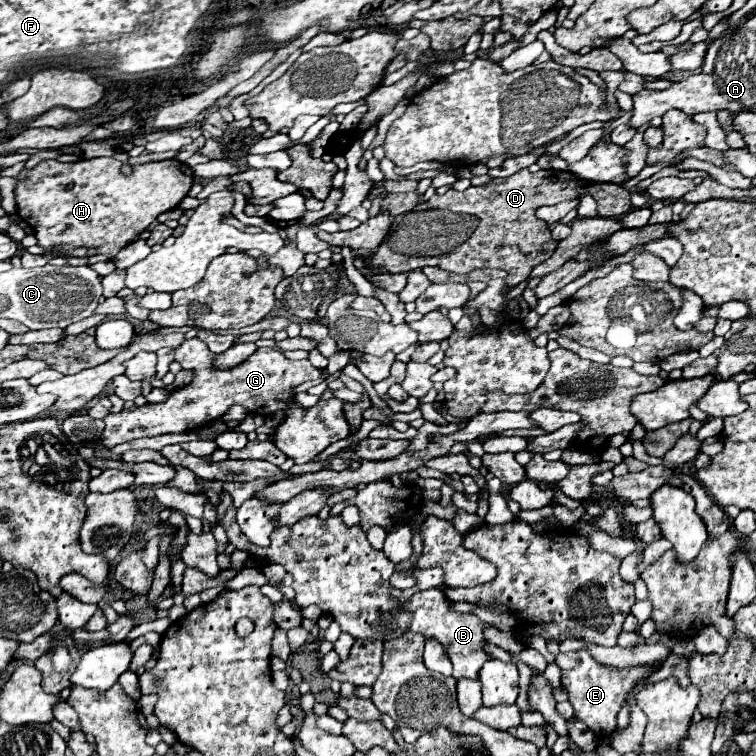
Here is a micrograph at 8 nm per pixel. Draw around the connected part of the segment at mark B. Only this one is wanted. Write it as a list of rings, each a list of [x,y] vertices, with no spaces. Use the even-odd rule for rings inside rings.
[[[430,588],[422,594],[414,594],[410,600],[402,604],[402,610],[412,614],[412,622],[408,626],[410,632],[422,634],[426,640],[434,638],[438,640],[444,650],[448,652],[448,658],[454,666],[454,678],[478,678],[478,672],[486,660],[492,660],[490,654],[484,652],[484,622],[474,614],[460,614],[452,610],[450,602],[444,600],[442,592],[438,588]]]

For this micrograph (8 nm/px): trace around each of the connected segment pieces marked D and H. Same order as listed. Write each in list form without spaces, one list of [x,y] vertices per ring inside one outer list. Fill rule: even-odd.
[[[520,170],[520,174],[512,174],[510,178],[496,178],[486,186],[470,186],[464,192],[448,190],[444,196],[434,194],[430,200],[420,202],[418,208],[410,210],[408,214],[400,214],[392,220],[390,232],[386,242],[382,242],[370,258],[370,270],[374,272],[412,272],[424,266],[438,266],[446,272],[468,274],[476,268],[502,268],[508,272],[505,278],[508,286],[516,286],[530,276],[530,270],[548,260],[556,250],[556,240],[550,236],[548,224],[536,218],[536,210],[544,204],[556,204],[562,200],[572,200],[582,194],[582,184],[572,172],[558,172],[558,170],[538,170],[536,174],[528,170]],[[404,254],[442,254],[442,256],[404,256]]]
[[[92,158],[74,164],[44,160],[28,172],[26,180],[18,182],[18,216],[34,228],[38,246],[46,250],[44,256],[90,258],[102,254],[106,260],[114,260],[162,212],[176,208],[194,182],[192,168],[178,160],[134,166],[130,176],[122,176],[120,166],[122,162],[116,158]]]

